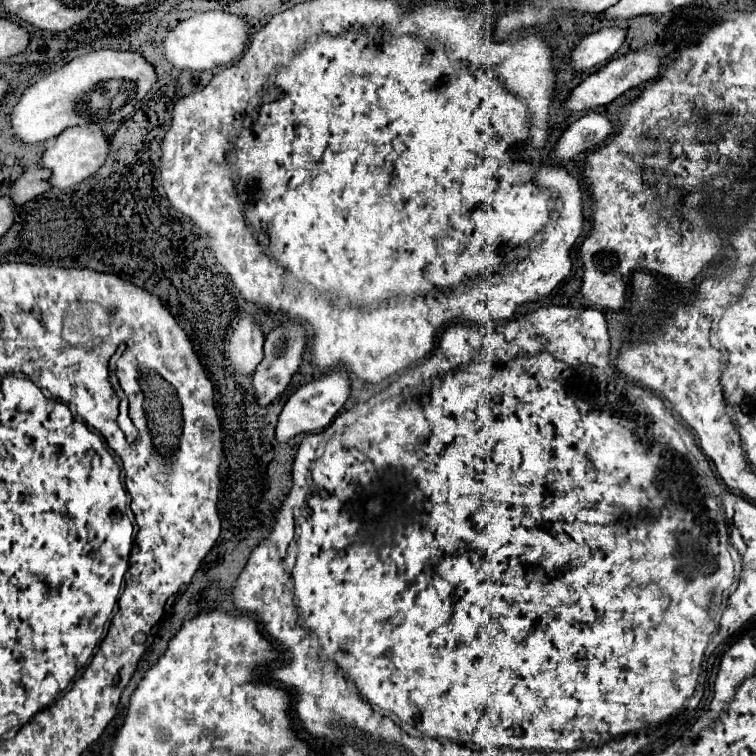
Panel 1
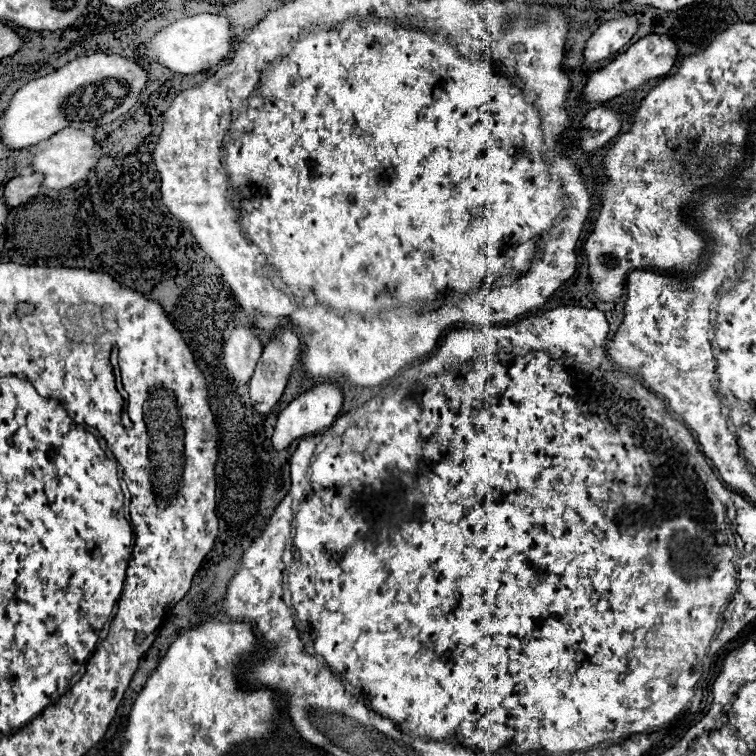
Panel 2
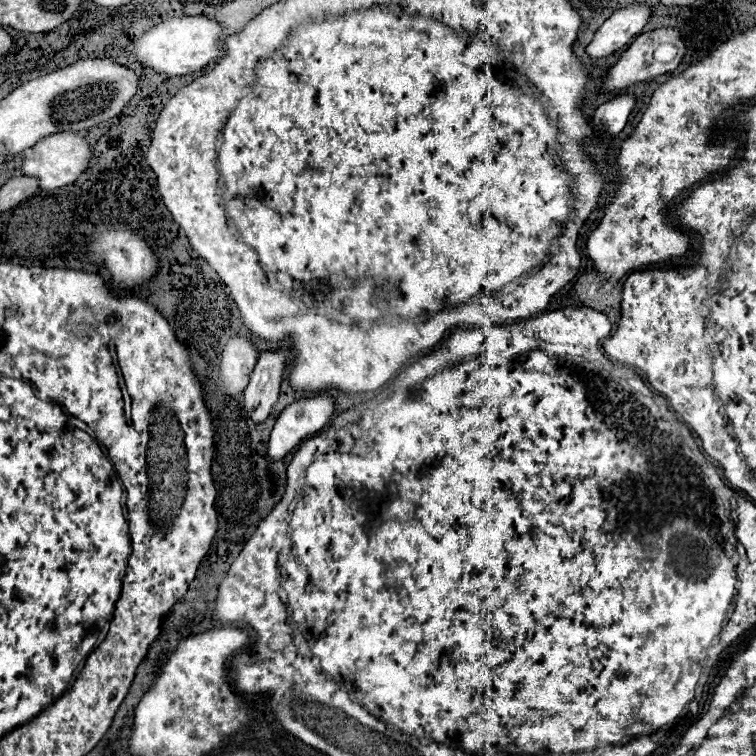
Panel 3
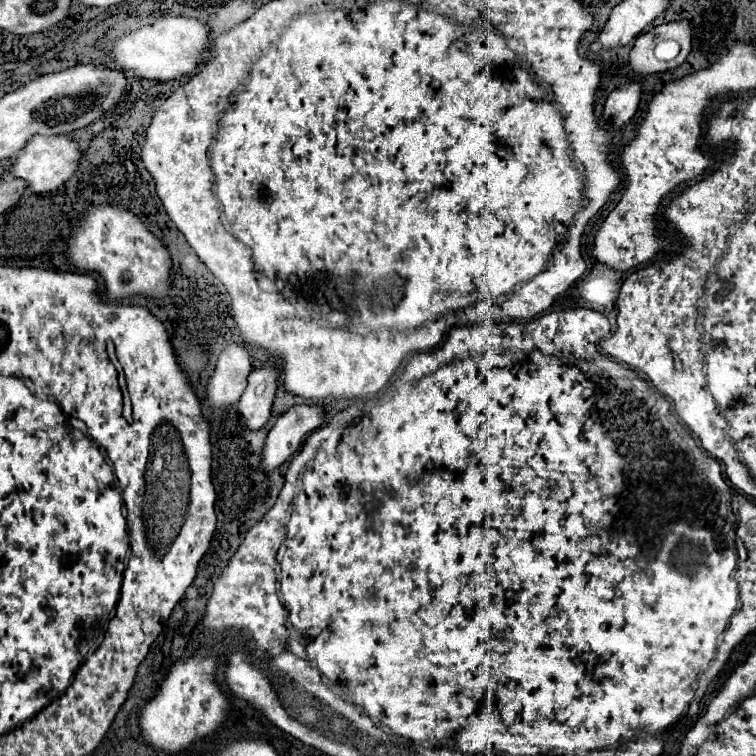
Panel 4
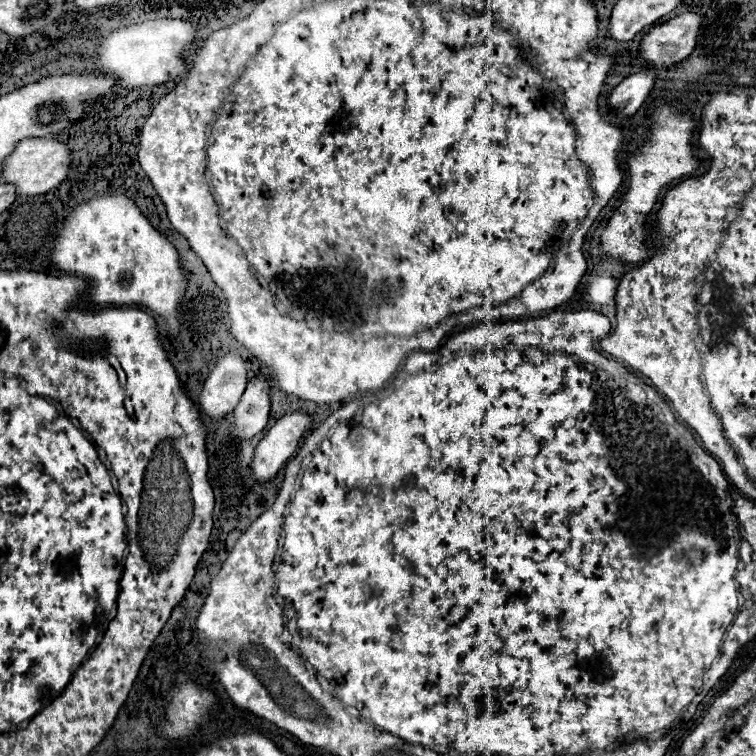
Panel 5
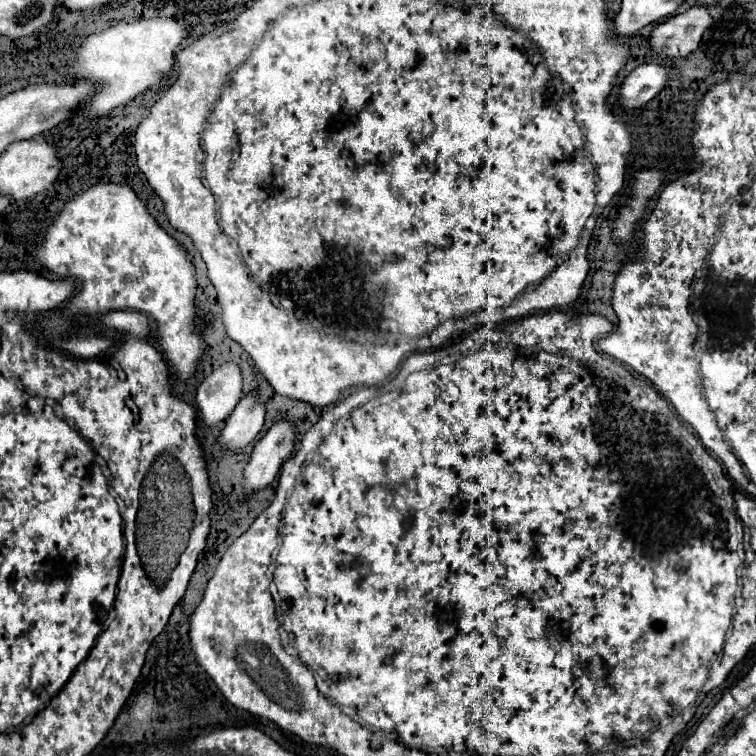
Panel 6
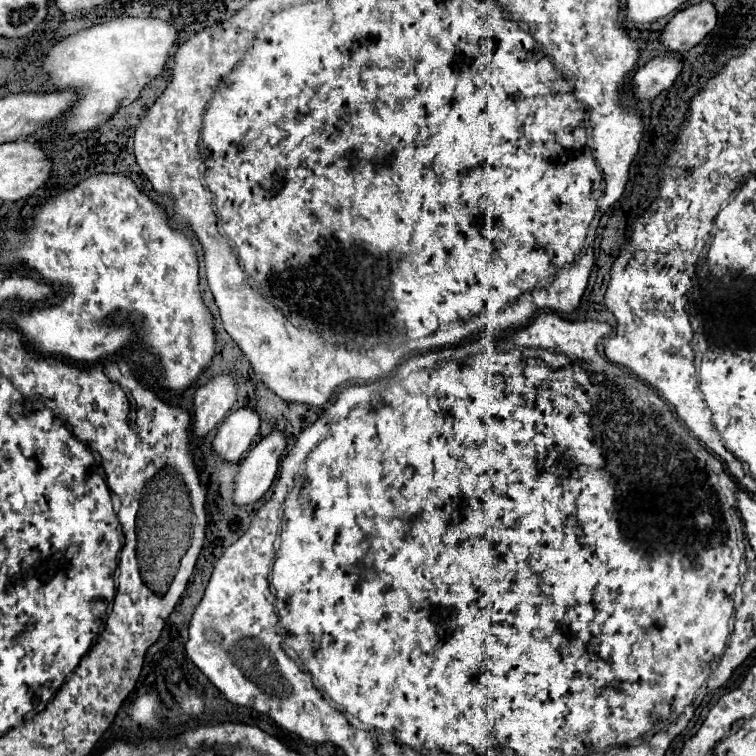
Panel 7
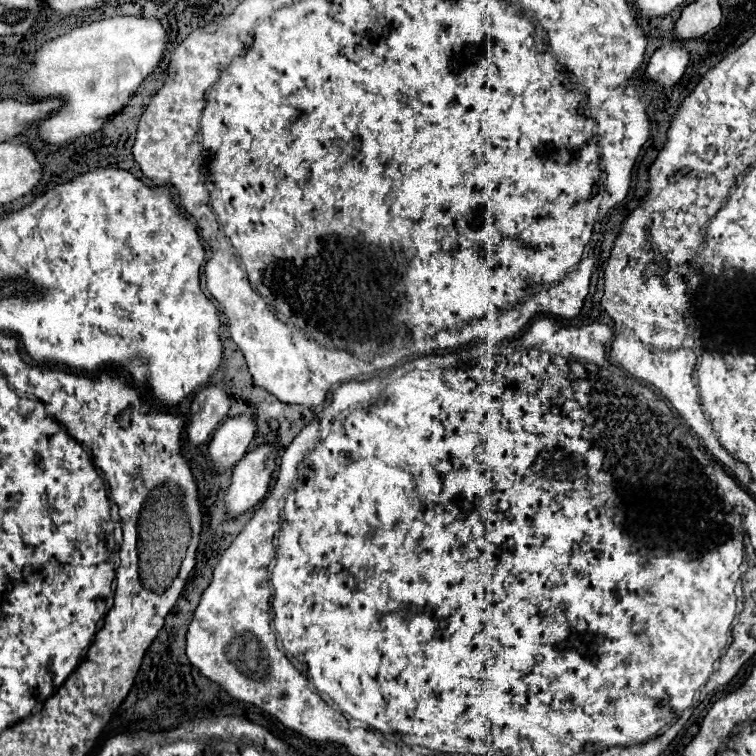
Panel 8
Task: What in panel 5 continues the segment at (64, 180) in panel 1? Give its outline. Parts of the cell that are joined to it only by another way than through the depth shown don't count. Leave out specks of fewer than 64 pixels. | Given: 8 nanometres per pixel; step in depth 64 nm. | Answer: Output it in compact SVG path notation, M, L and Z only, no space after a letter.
M26 138L18 142L14 152L4 160L2 178L4 184L14 184L18 196L36 196L56 188L68 174L70 152L66 144L48 138Z

